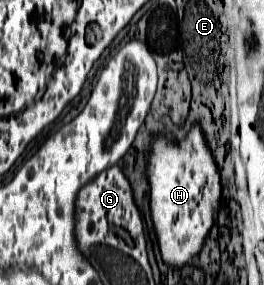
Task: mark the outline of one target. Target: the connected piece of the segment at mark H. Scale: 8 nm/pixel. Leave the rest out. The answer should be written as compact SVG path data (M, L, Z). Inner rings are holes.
M195 124L181 144L169 144L165 138L157 138L151 146L147 176L151 184L151 216L163 260L171 266L183 266L201 250L221 196L219 170L205 144L201 128Z

